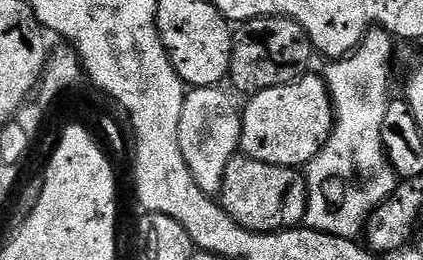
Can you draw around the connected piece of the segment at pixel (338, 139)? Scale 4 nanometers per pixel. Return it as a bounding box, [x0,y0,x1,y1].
[306,26,397,240]

